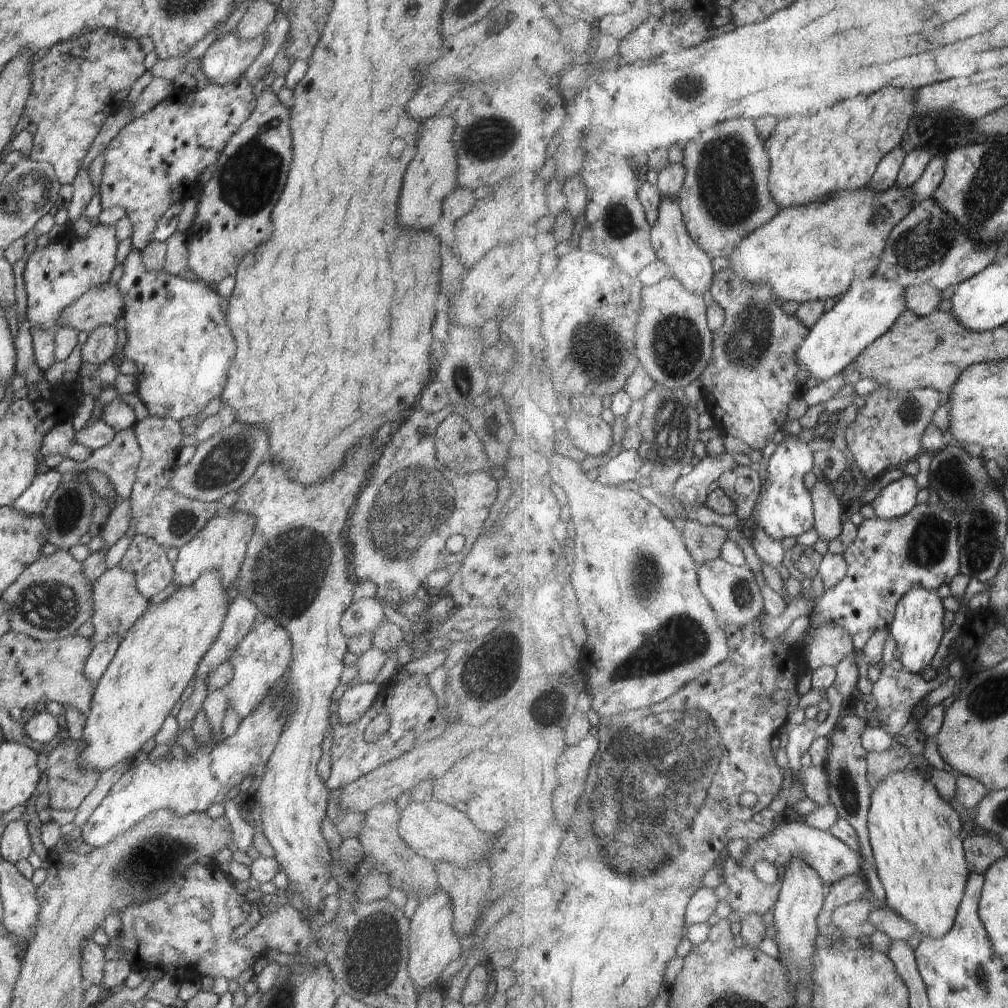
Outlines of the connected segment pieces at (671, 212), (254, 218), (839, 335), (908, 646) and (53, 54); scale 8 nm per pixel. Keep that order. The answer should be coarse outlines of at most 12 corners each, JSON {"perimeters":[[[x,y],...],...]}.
{"perimeters":[[[679,197],[664,199],[654,249],[672,276],[712,292],[713,258],[690,235]],[[266,86],[197,194],[187,268],[235,276],[270,236],[292,162]],[[856,279],[797,351],[828,382],[908,311],[907,290]],[[916,588],[891,625],[903,667],[935,681],[945,611]],[[99,28],[29,69],[30,160],[72,185],[147,71]]]}

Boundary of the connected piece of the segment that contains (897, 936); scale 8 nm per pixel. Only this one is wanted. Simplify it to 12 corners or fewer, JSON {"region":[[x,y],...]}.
{"region":[[874,908],[870,923],[891,941],[918,935],[892,908]]}

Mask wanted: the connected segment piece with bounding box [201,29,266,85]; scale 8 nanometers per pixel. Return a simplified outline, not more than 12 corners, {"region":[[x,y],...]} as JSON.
{"region":[[235,29],[201,58],[210,83],[231,84],[260,54],[264,35],[242,41]]}

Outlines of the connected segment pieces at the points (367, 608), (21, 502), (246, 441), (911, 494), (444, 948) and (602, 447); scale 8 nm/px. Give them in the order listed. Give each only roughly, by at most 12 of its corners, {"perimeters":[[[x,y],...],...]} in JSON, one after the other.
{"perimeters":[[[376,599],[352,602],[341,619],[346,637],[375,635],[387,618]],[[53,468],[12,504],[25,516],[41,516],[61,484]],[[236,420],[175,468],[171,490],[220,501],[268,456],[262,430]],[[911,476],[885,487],[872,503],[877,517],[906,516],[921,502]],[[442,890],[413,906],[407,970],[416,990],[436,986],[464,949]],[[573,409],[569,428],[576,447],[602,460],[614,448],[604,418]]]}

